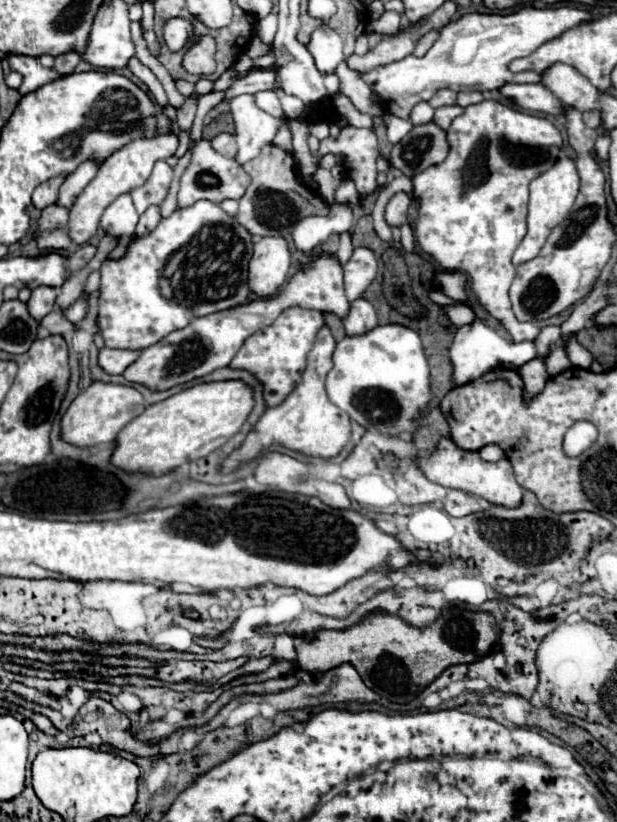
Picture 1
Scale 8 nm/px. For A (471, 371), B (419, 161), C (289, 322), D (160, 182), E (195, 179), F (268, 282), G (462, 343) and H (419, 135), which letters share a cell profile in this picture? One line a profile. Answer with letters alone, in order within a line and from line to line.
A G
B H
C
D
E
F

